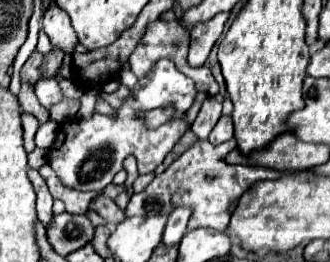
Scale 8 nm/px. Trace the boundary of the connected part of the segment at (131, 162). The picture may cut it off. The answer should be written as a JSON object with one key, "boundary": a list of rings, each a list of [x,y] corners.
{"boundary":[[[127,157],[125,159],[125,169],[127,169],[127,181],[125,181],[125,185],[127,185],[127,191],[131,193],[131,185],[133,185],[133,181],[137,179],[137,159],[135,157]]]}

